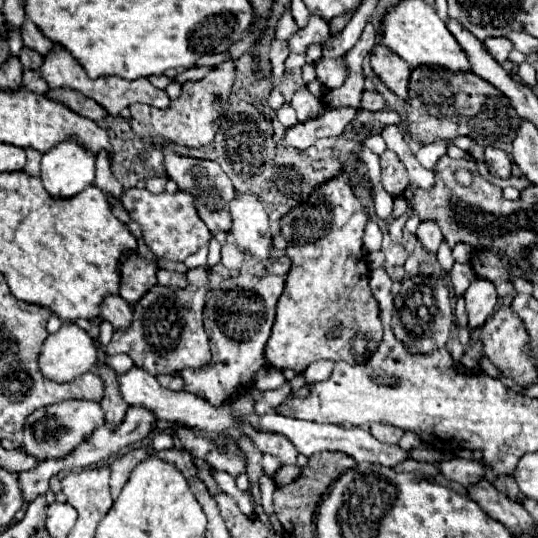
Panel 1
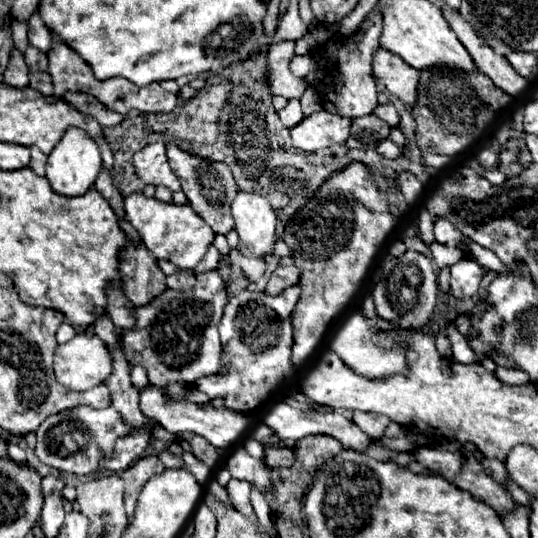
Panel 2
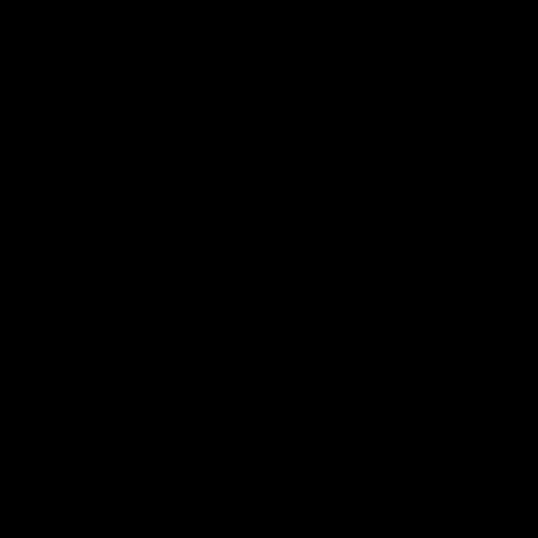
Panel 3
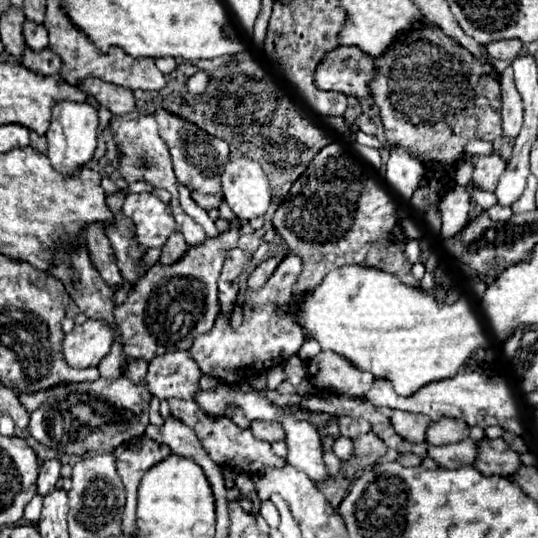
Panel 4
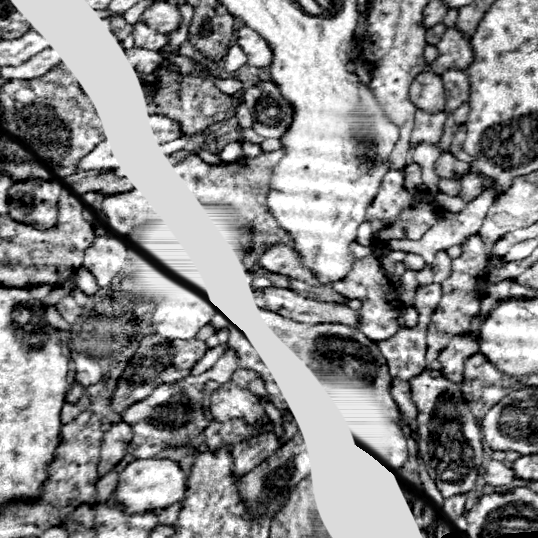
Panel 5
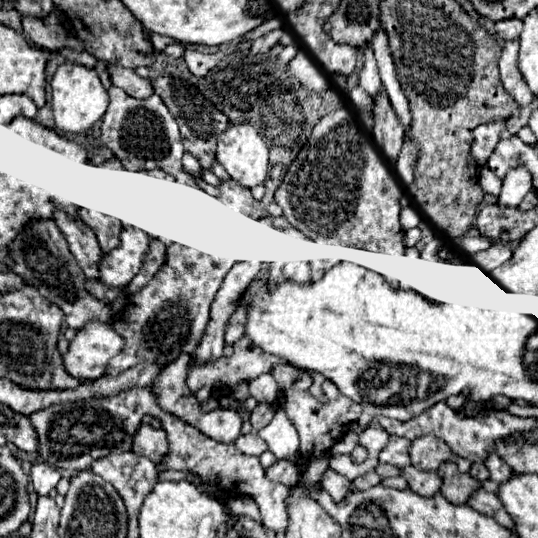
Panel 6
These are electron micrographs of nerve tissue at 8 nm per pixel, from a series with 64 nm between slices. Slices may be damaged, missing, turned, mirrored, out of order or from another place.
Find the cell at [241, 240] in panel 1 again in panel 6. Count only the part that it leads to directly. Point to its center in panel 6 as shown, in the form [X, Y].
[244, 157]

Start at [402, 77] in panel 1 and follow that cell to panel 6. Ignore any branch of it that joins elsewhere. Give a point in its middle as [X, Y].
[354, 21]

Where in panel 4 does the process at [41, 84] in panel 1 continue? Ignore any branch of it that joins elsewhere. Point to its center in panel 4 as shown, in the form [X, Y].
[44, 63]

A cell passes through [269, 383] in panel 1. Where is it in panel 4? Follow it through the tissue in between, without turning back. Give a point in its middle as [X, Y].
[295, 371]

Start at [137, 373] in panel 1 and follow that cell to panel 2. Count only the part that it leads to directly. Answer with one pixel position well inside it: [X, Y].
[224, 428]

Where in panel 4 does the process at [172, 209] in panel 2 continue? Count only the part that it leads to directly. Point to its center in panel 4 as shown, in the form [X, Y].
[155, 224]

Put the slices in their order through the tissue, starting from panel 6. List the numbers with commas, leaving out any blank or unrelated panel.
6, 5, 4, 2, 1

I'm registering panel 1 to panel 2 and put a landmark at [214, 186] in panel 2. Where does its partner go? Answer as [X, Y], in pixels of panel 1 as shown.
[206, 180]

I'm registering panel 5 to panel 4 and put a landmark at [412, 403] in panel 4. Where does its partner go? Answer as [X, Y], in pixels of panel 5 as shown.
[403, 130]

